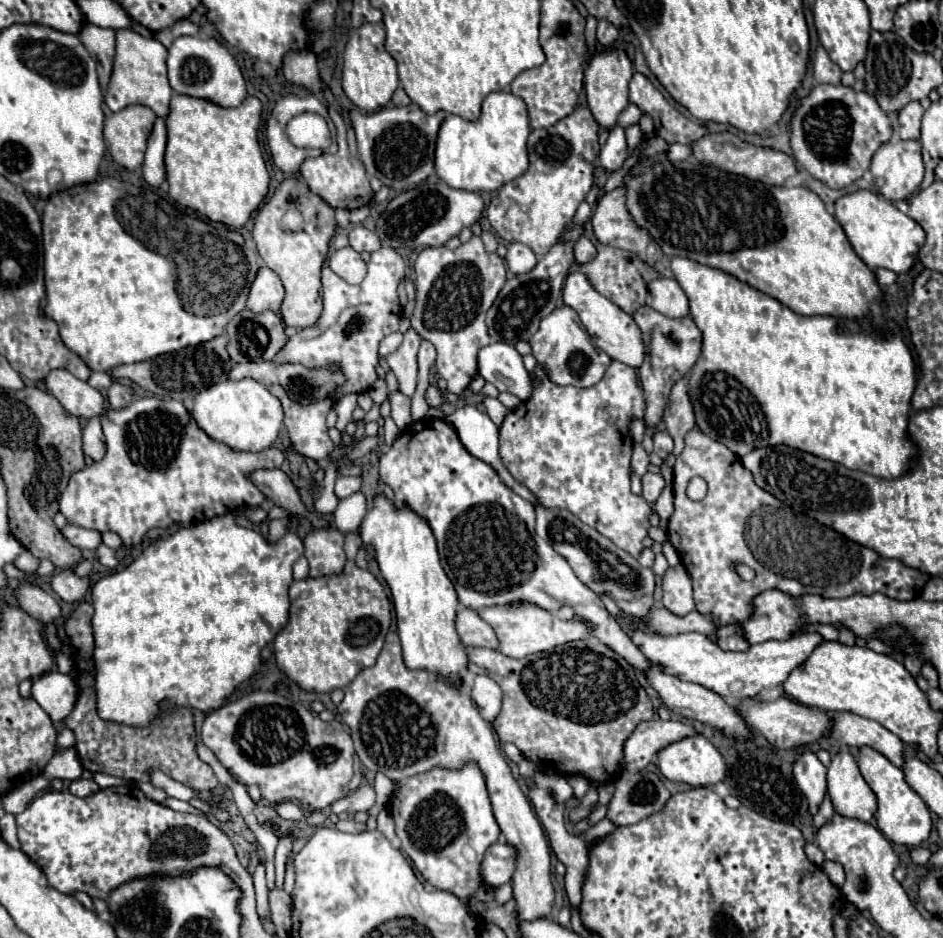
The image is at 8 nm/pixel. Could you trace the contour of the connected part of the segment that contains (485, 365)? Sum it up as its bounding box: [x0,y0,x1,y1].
[479,343,533,401]

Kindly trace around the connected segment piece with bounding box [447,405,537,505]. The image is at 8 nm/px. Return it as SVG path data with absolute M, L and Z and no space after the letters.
M465 405L457 409L455 413L451 413L447 421L457 429L461 443L473 457L489 463L499 473L501 481L509 489L513 489L517 495L531 501L533 505L537 503L535 495L525 485L521 485L517 479L513 479L507 467L503 465L499 457L499 427L489 419L487 413L481 413L475 407Z

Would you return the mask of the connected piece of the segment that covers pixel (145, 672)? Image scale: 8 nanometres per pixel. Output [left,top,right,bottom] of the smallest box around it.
[91,513,303,727]

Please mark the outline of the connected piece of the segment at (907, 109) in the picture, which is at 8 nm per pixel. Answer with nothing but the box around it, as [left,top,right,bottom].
[899,101,923,139]

